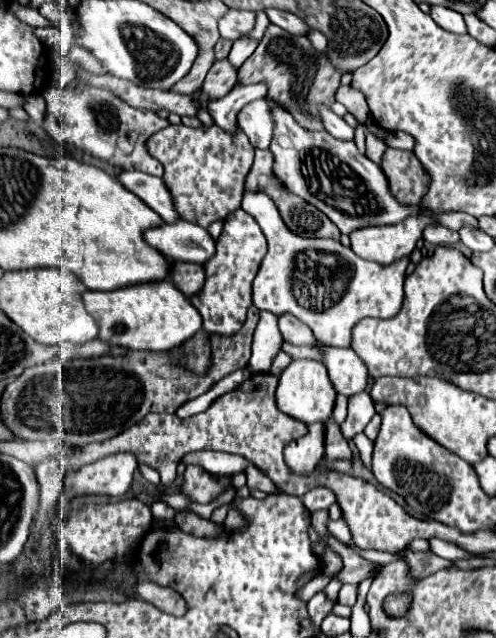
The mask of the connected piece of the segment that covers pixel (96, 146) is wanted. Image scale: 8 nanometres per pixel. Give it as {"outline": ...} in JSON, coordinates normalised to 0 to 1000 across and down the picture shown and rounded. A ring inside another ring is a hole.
{"outline":[[[103,136],[87,146],[95,158],[95,183],[91,205],[115,224],[139,224],[188,246],[236,259],[244,265],[276,265],[300,274],[329,274],[329,259],[300,243],[296,218],[321,202],[337,199],[341,190],[325,187],[317,177],[268,171],[252,165],[232,146],[220,139],[135,139],[135,136]]]}

